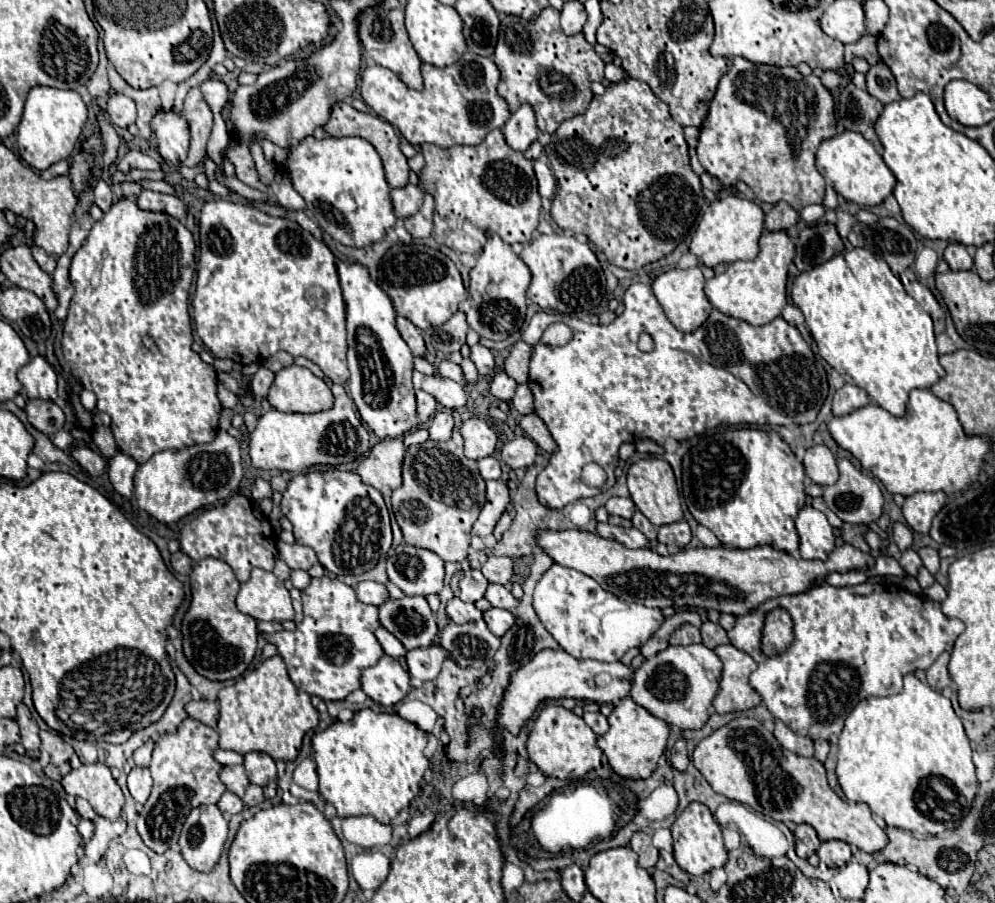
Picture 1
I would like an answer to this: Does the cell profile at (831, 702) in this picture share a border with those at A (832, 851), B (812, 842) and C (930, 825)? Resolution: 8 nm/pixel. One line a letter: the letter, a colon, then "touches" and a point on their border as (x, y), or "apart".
A: apart
B: apart
C: touches (871, 696)

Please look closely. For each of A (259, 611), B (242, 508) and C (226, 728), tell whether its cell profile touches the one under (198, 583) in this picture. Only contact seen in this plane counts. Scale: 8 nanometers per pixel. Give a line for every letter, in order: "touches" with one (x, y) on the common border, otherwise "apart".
A: touches (240, 610)
B: touches (222, 560)
C: touches (243, 674)

